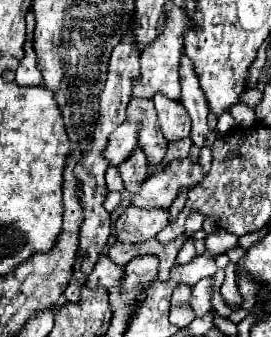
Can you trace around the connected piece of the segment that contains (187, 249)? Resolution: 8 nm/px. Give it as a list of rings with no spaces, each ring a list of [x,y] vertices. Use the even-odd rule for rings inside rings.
[[[188,238],[188,240],[182,244],[182,248],[180,248],[178,256],[176,256],[176,262],[178,262],[178,264],[184,264],[184,262],[190,262],[194,256],[196,256],[194,238]]]

